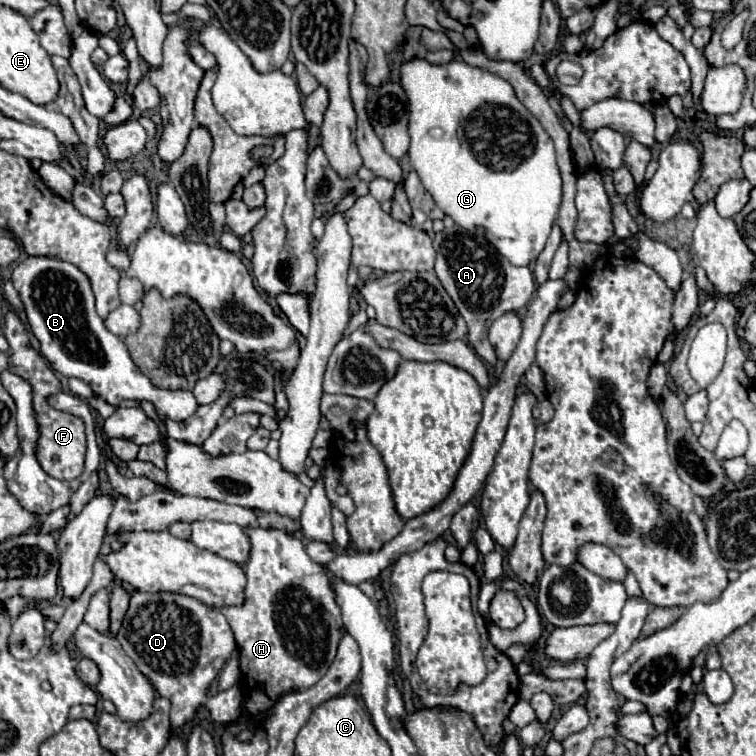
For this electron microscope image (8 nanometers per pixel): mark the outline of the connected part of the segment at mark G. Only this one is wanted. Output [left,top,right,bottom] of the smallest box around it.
[401,58,561,266]

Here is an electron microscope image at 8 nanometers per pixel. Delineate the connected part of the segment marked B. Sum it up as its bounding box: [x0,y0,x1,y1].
[11,256,197,420]

